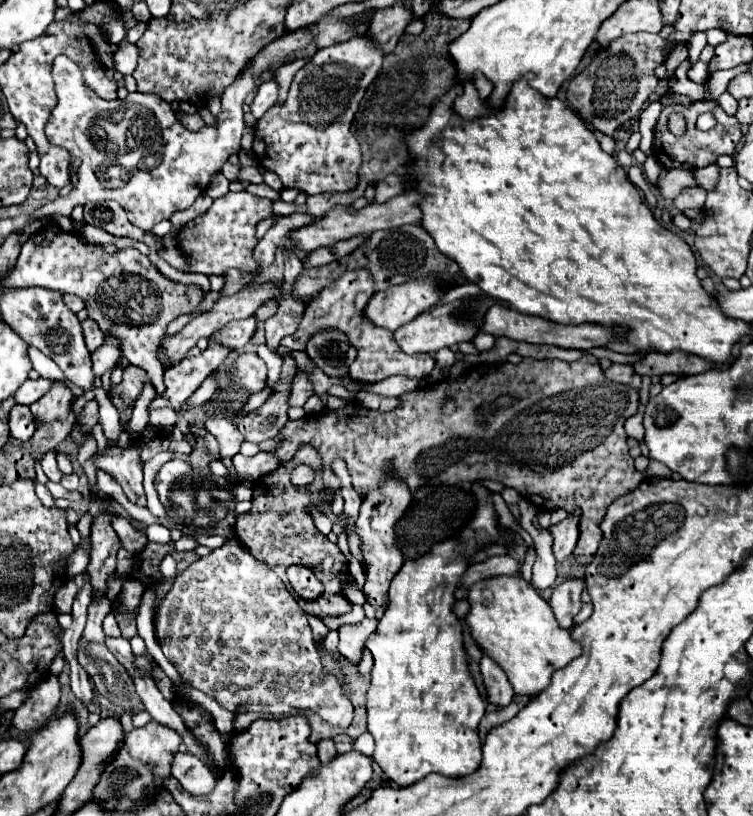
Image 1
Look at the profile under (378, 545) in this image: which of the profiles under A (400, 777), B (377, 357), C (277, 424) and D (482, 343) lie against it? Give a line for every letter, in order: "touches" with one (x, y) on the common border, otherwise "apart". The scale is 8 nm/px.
A: touches (393, 576)
B: apart
C: apart
D: apart

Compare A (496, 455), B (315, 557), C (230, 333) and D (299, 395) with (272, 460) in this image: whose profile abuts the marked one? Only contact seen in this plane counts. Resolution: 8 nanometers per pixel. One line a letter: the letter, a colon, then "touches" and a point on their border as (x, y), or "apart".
A: touches (278, 457)
B: touches (269, 472)
C: apart
D: apart

